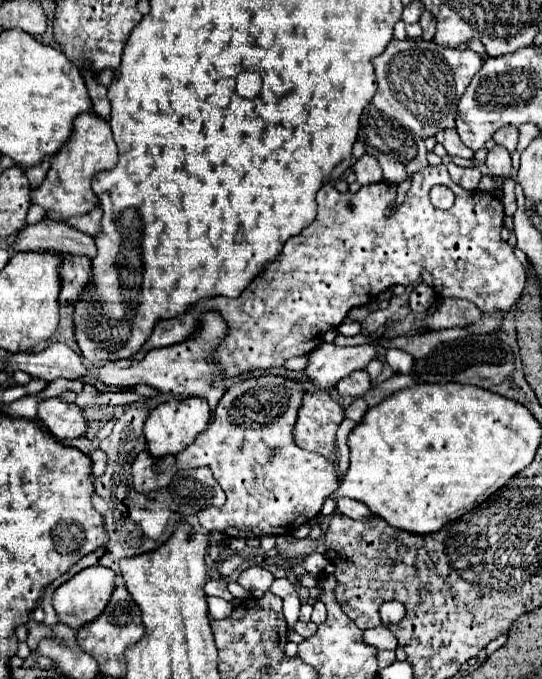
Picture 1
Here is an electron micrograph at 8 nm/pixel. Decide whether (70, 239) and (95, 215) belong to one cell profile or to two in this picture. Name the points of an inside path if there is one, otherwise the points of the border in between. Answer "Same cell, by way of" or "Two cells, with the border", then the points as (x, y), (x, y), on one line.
Two cells, with the border (68, 225), (70, 225), (70, 227), (74, 227), (74, 229), (84, 232), (85, 234), (88, 234), (89, 236), (92, 236), (95, 239)

